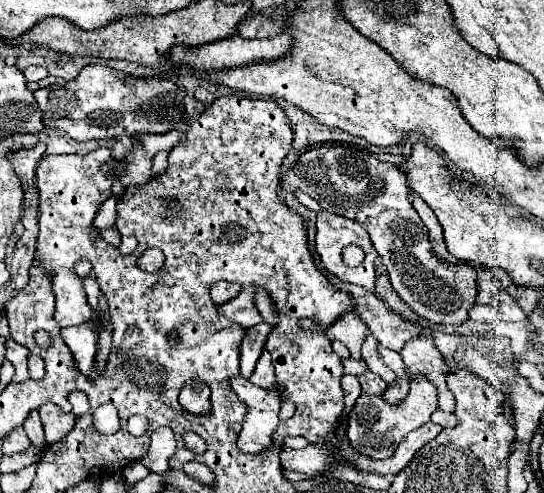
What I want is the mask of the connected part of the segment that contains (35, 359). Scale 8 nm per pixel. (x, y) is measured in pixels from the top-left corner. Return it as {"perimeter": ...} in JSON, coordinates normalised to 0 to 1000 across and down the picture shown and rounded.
{"perimeter":[[[53,720],[53,757],[57,769],[75,769],[83,757],[83,736],[72,720]]]}

